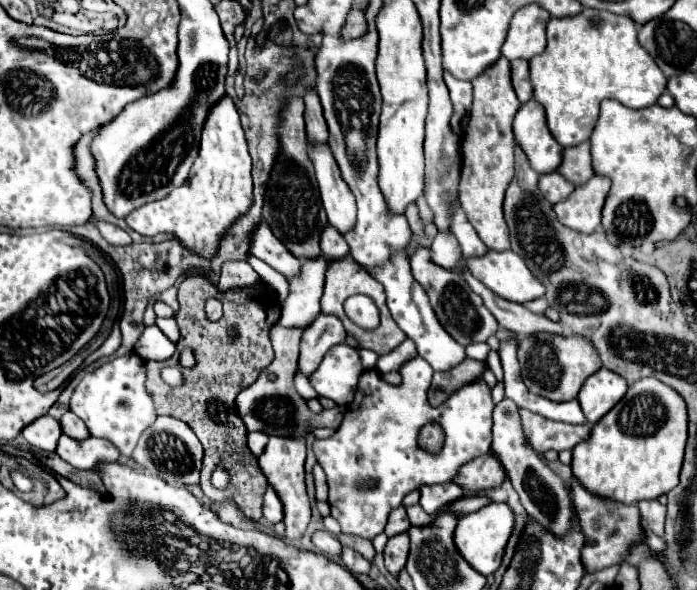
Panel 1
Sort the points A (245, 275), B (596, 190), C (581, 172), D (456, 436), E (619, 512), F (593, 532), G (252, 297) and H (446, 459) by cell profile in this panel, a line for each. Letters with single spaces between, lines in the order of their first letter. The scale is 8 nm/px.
A
B
C
D H
E F
G

